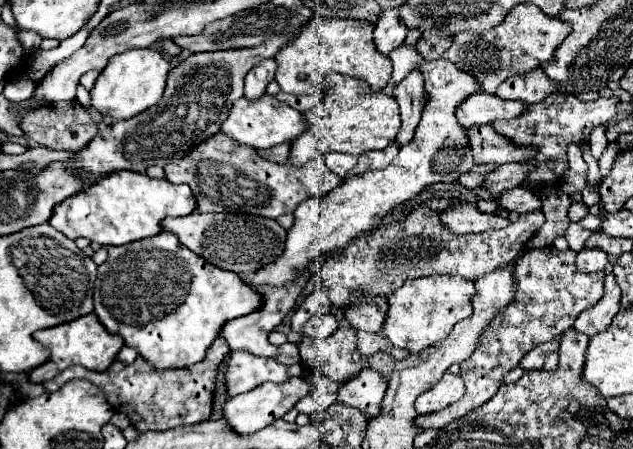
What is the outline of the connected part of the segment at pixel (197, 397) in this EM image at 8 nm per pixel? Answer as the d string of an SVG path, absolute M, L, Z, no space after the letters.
M216 338L212 342L212 346L208 348L208 354L204 356L202 362L192 364L192 368L172 368L168 372L156 372L150 364L146 364L146 360L136 358L136 362L132 366L124 366L118 360L106 368L104 372L94 372L94 370L86 370L80 366L72 366L68 370L64 370L62 374L58 374L56 378L52 378L50 382L46 382L46 392L54 392L58 390L64 382L70 380L88 380L94 386L98 386L106 398L106 402L126 414L132 422L134 428L138 428L140 432L146 430L168 430L174 426L182 426L182 424L198 424L208 420L210 412L212 412L212 390L214 390L214 380L216 380L216 372L218 366L222 364L222 360L230 354L228 344L222 338Z

